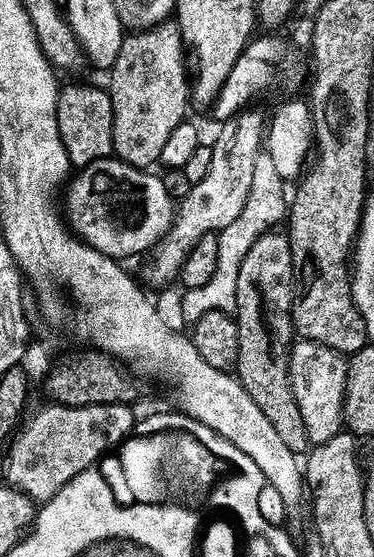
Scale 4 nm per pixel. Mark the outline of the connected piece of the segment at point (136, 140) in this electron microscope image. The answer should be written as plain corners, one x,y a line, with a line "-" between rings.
124,51
118,57
118,61
110,66
108,76
110,85
108,92
112,99
112,111
114,112
114,151
113,156
120,161
127,161
129,165
139,167
157,166
161,159
164,143
178,124
185,122
186,104
192,101
192,85
188,80
188,69
183,64
184,57
178,53
130,53

